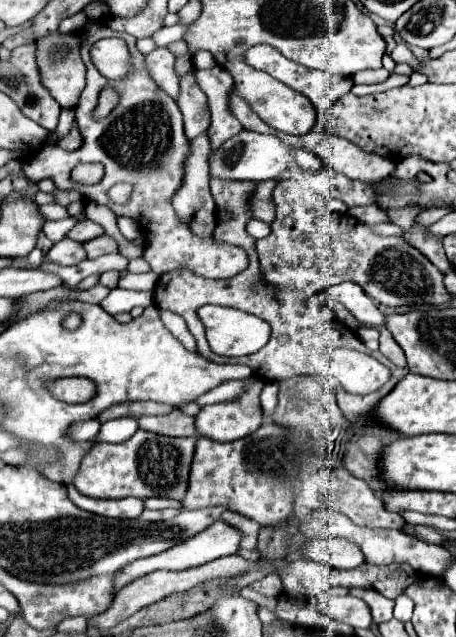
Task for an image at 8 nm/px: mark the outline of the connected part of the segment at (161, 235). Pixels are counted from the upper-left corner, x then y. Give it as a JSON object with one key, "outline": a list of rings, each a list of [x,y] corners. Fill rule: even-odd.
{"outline":[[[89,20],[85,30],[89,32],[89,36],[81,48],[81,58],[87,66],[87,86],[81,94],[79,106],[75,108],[75,120],[83,136],[83,146],[75,152],[67,152],[57,146],[43,146],[43,150],[39,150],[39,154],[31,162],[23,164],[23,172],[33,182],[51,178],[55,186],[61,190],[79,190],[85,198],[109,206],[117,216],[129,216],[137,220],[145,230],[153,234],[149,246],[145,248],[143,258],[149,262],[151,270],[159,276],[183,266],[205,278],[231,278],[239,274],[241,270],[247,268],[247,254],[243,254],[241,248],[215,244],[213,238],[205,240],[193,236],[191,230],[173,212],[171,198],[183,180],[181,170],[189,154],[189,140],[185,138],[183,132],[183,122],[177,102],[171,100],[171,96],[151,80],[145,66],[145,56],[137,50],[135,46],[137,40],[131,34],[109,30],[97,20]],[[107,36],[117,36],[127,42],[131,56],[135,58],[135,74],[129,80],[109,82],[91,64],[89,48],[97,40]],[[103,88],[113,88],[119,94],[119,102],[107,118],[95,120],[93,109],[96,106],[97,94]],[[83,162],[99,162],[105,166],[105,176],[101,178],[101,182],[87,186],[71,180],[71,170]],[[119,182],[129,182],[135,186],[129,202],[123,206],[113,204],[107,196],[107,190]]]}

